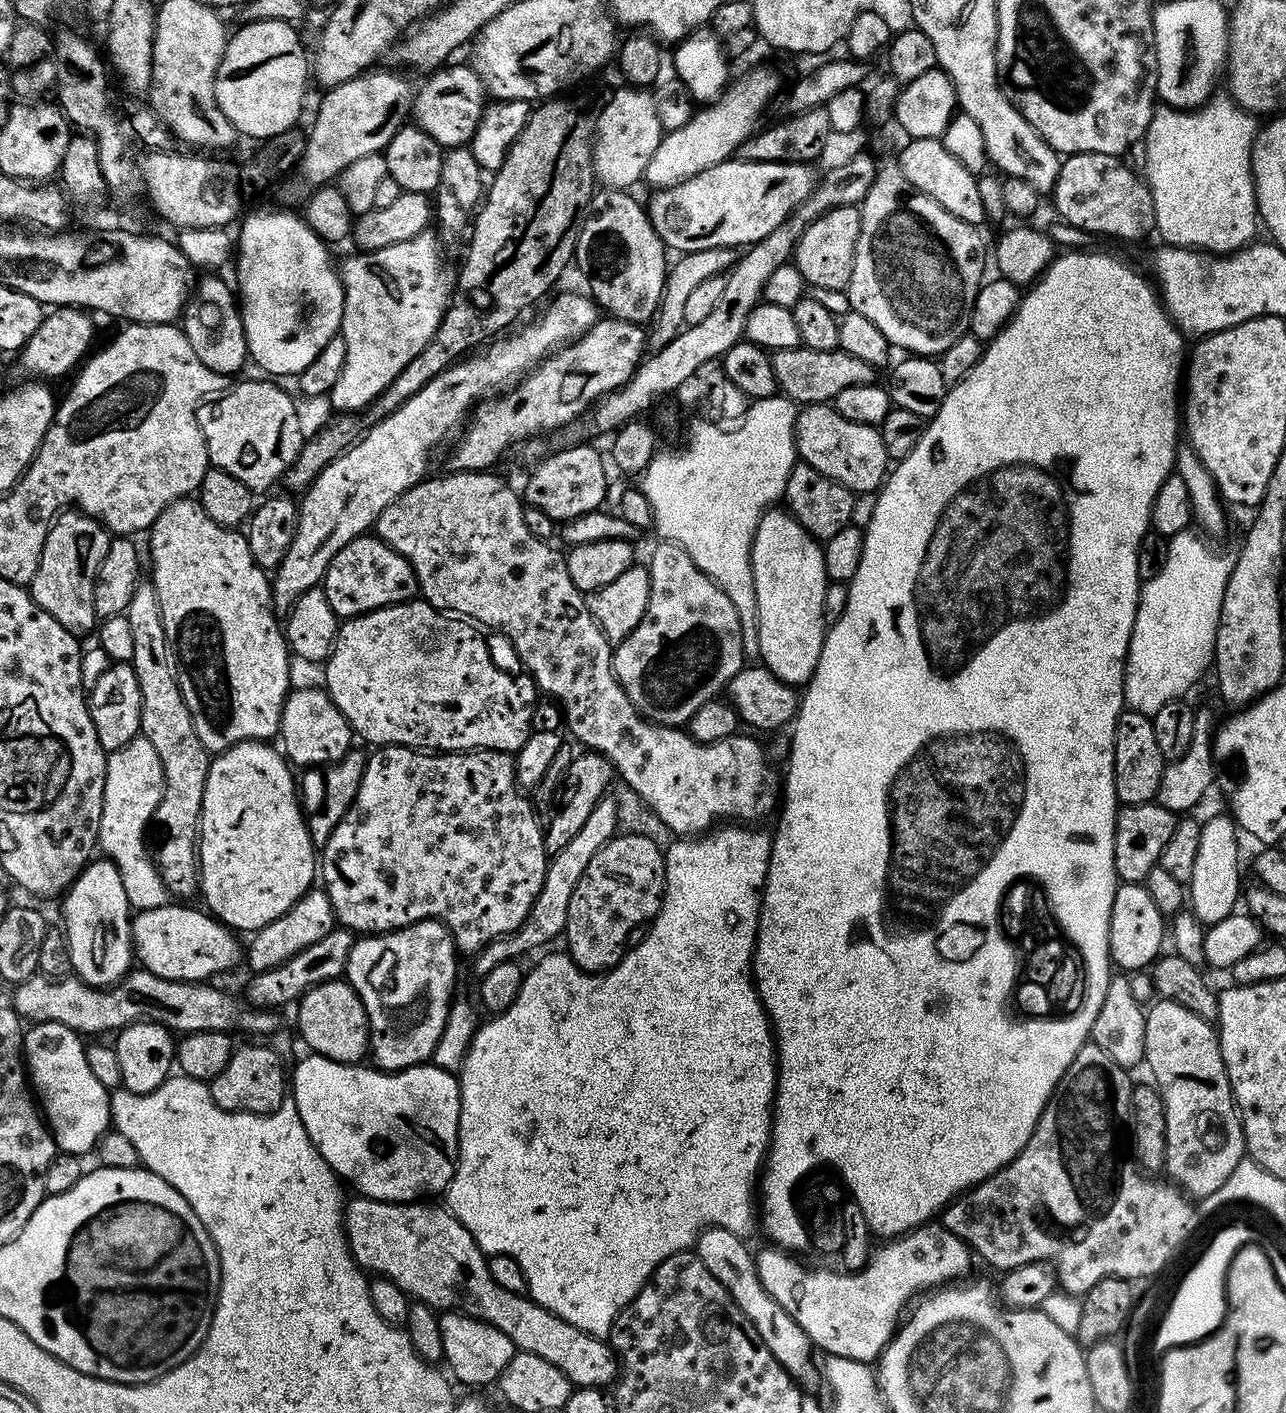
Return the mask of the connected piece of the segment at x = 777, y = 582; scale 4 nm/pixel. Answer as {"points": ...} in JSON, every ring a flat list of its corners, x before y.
{"points":[[769,510,761,516,752,543,752,573,756,591,756,648,763,667,772,671,782,682,793,686,807,685,822,654,826,621,822,602,830,583,824,565,823,547,799,524,787,510]]}

